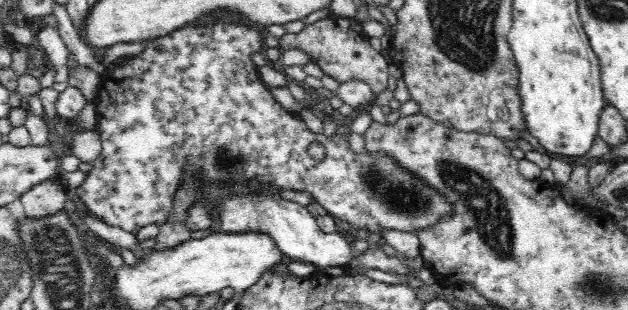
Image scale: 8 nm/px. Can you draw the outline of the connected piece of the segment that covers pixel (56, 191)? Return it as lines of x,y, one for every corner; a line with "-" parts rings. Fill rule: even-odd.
56,178
48,179
34,185
32,189
20,195
24,215
28,219
40,219
54,215
67,207
68,192
62,188

